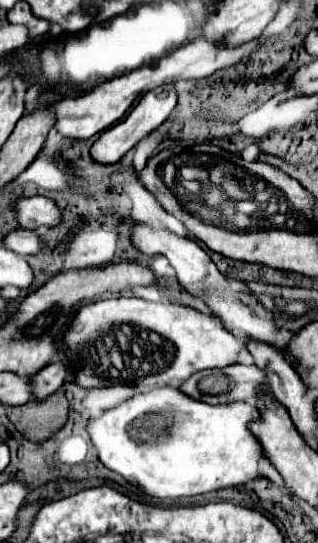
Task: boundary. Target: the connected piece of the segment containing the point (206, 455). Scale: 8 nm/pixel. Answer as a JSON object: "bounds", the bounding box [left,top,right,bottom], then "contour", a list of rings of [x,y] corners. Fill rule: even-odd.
{"bounds":[87,386,263,498],"contour":[[[163,386],[141,392],[91,418],[87,432],[105,468],[117,472],[129,484],[137,484],[149,496],[179,498],[239,486],[261,476],[257,460],[263,456],[263,448],[249,432],[249,422],[255,420],[259,420],[259,412],[253,404],[229,402],[211,406],[185,396],[177,388]],[[145,414],[167,418],[165,436],[153,442],[137,442],[131,436],[133,422]]]}

